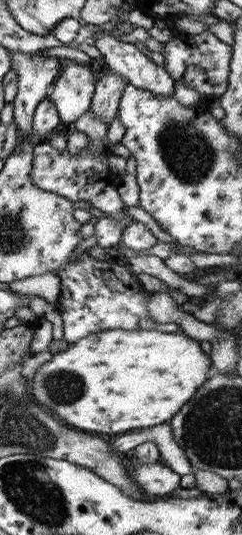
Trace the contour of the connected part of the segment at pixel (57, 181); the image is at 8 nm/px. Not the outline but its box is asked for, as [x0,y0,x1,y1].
[31,142,136,229]

